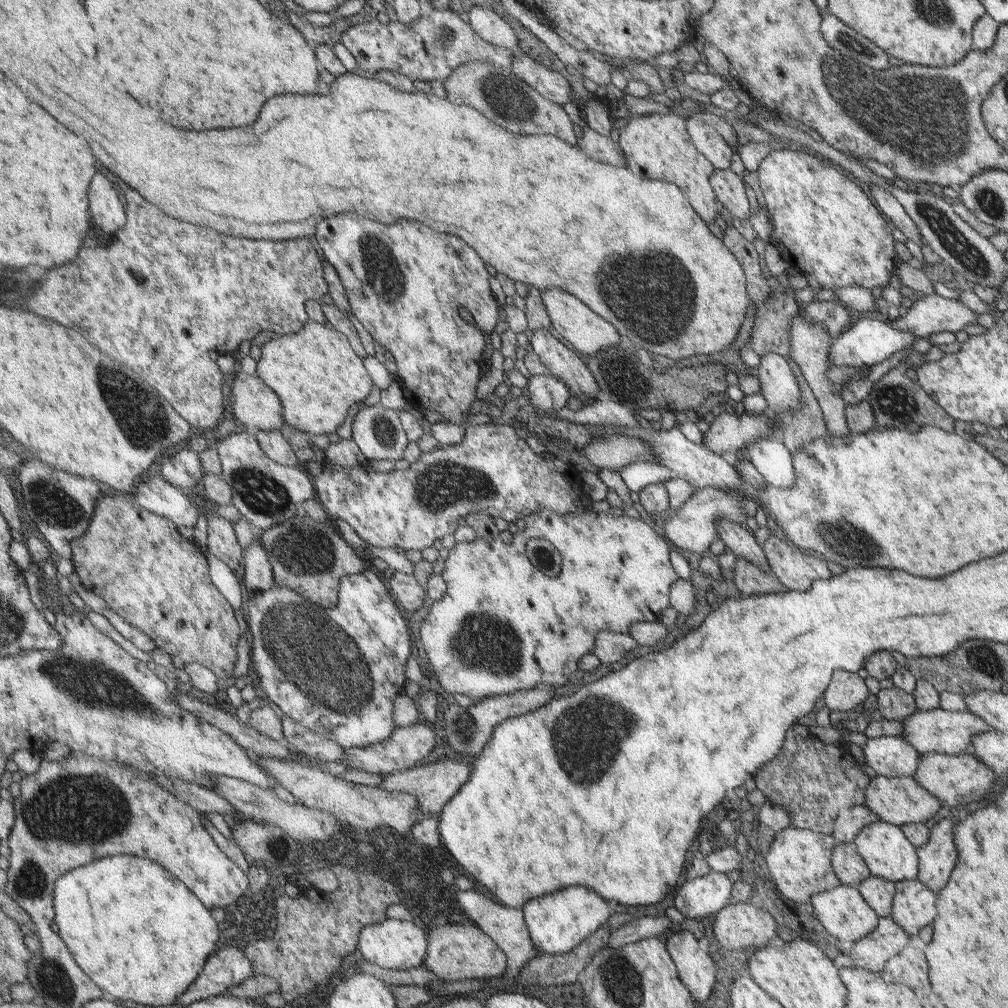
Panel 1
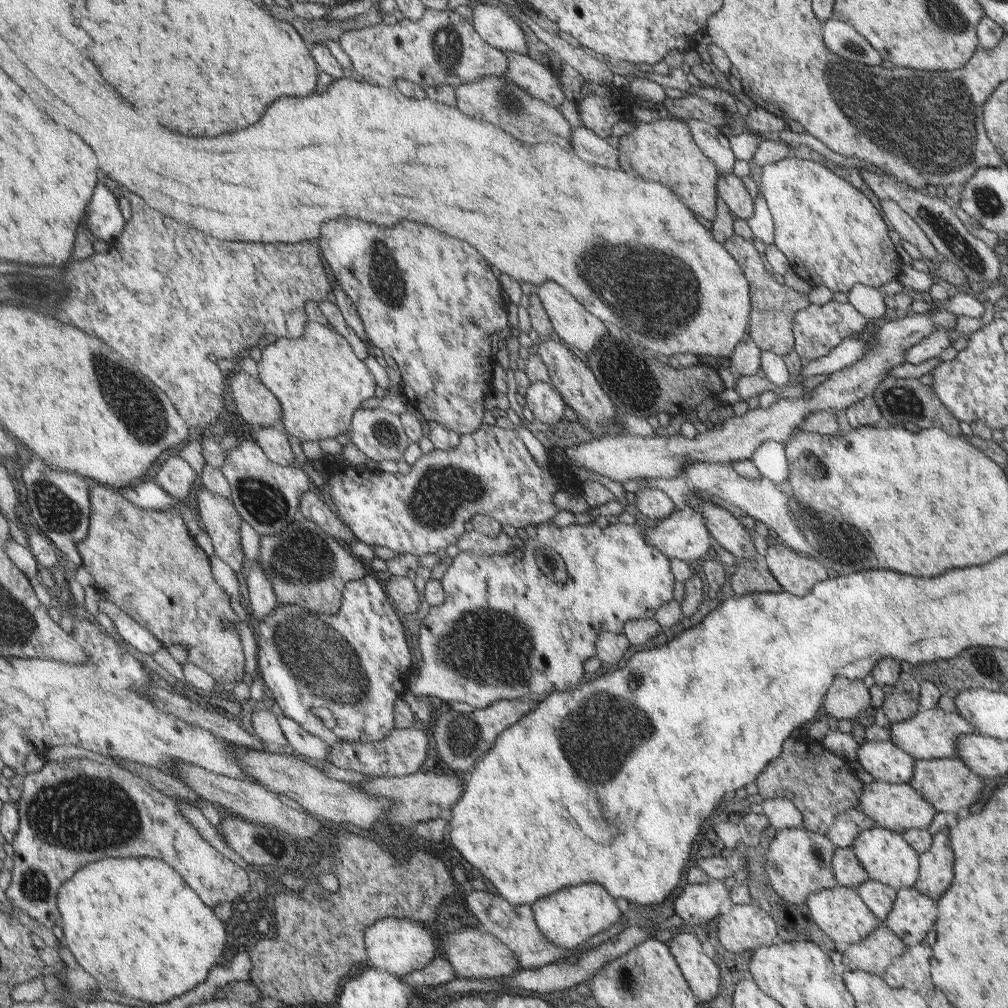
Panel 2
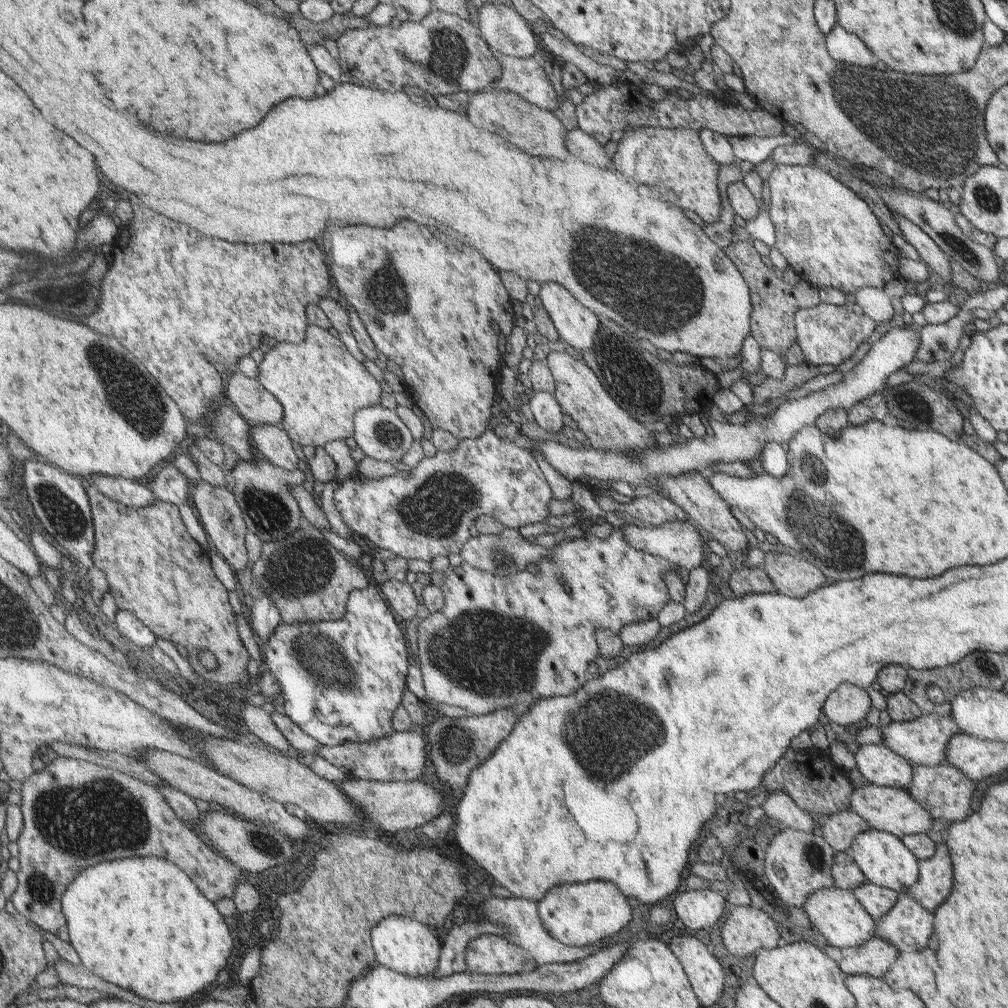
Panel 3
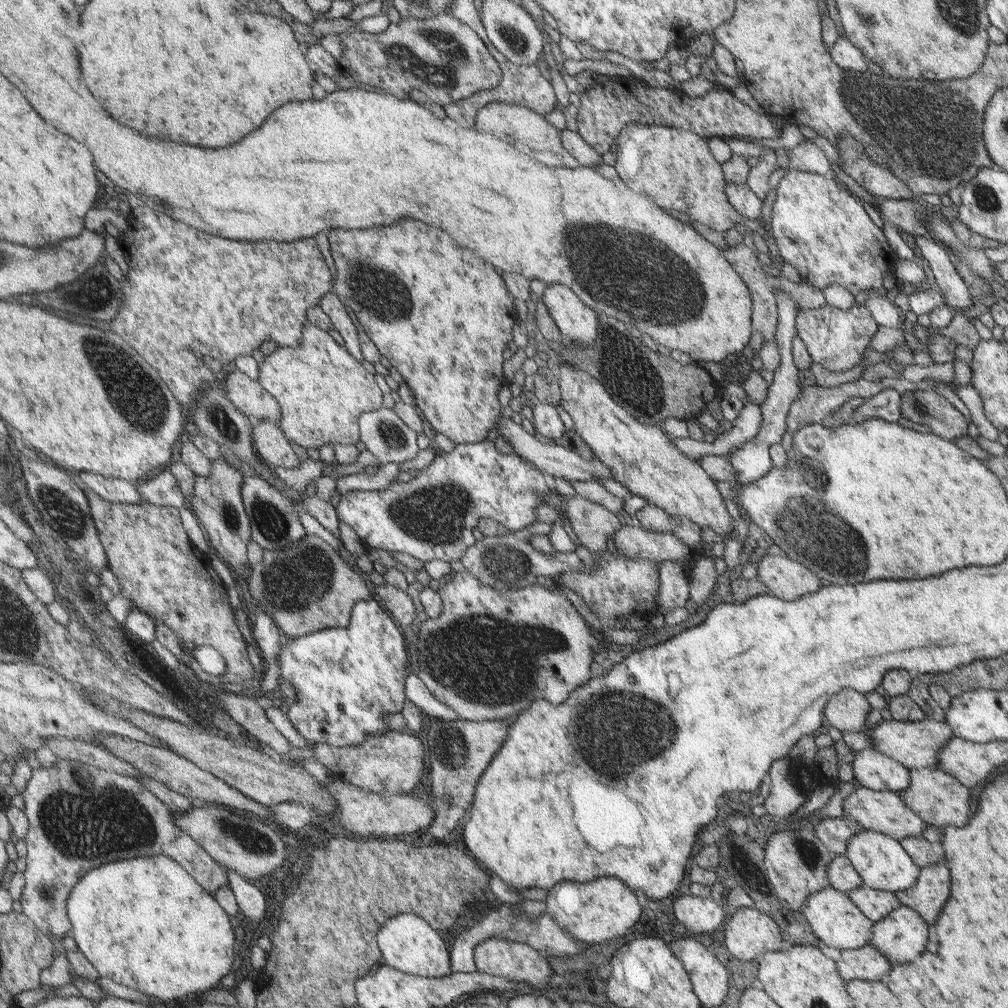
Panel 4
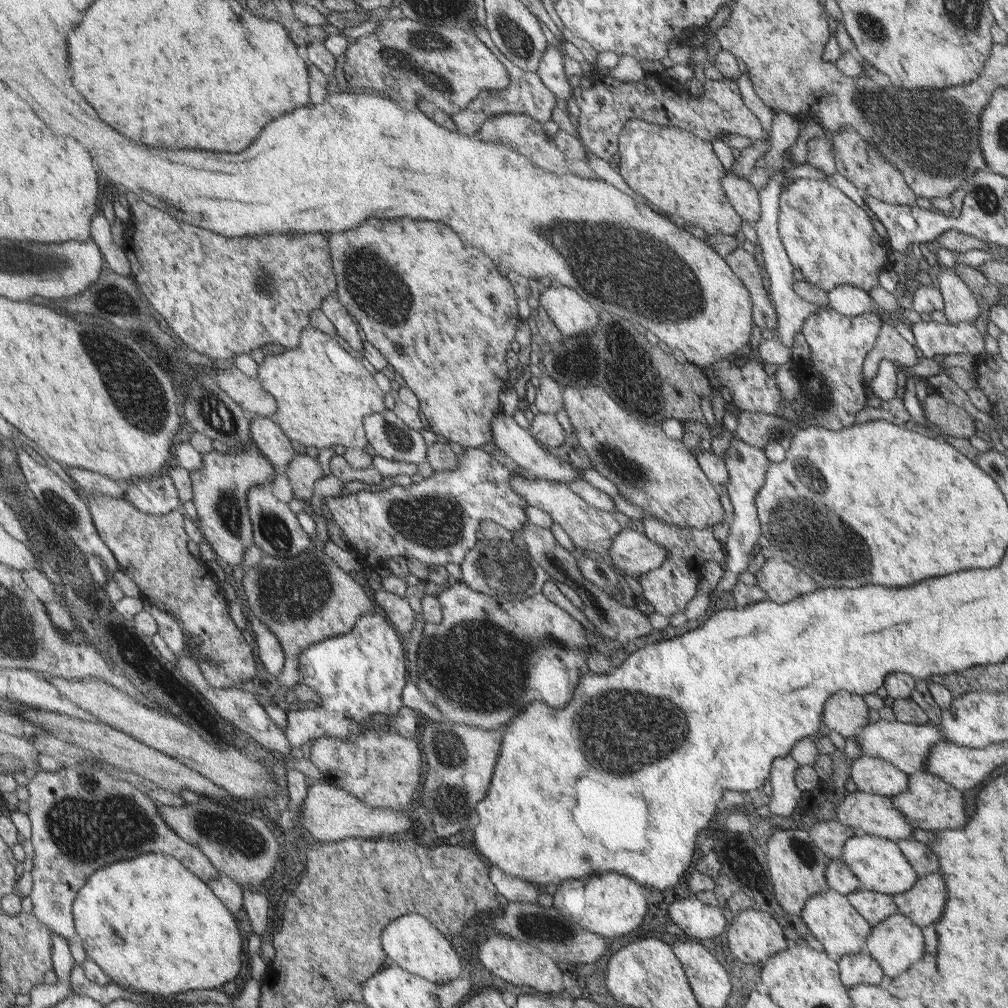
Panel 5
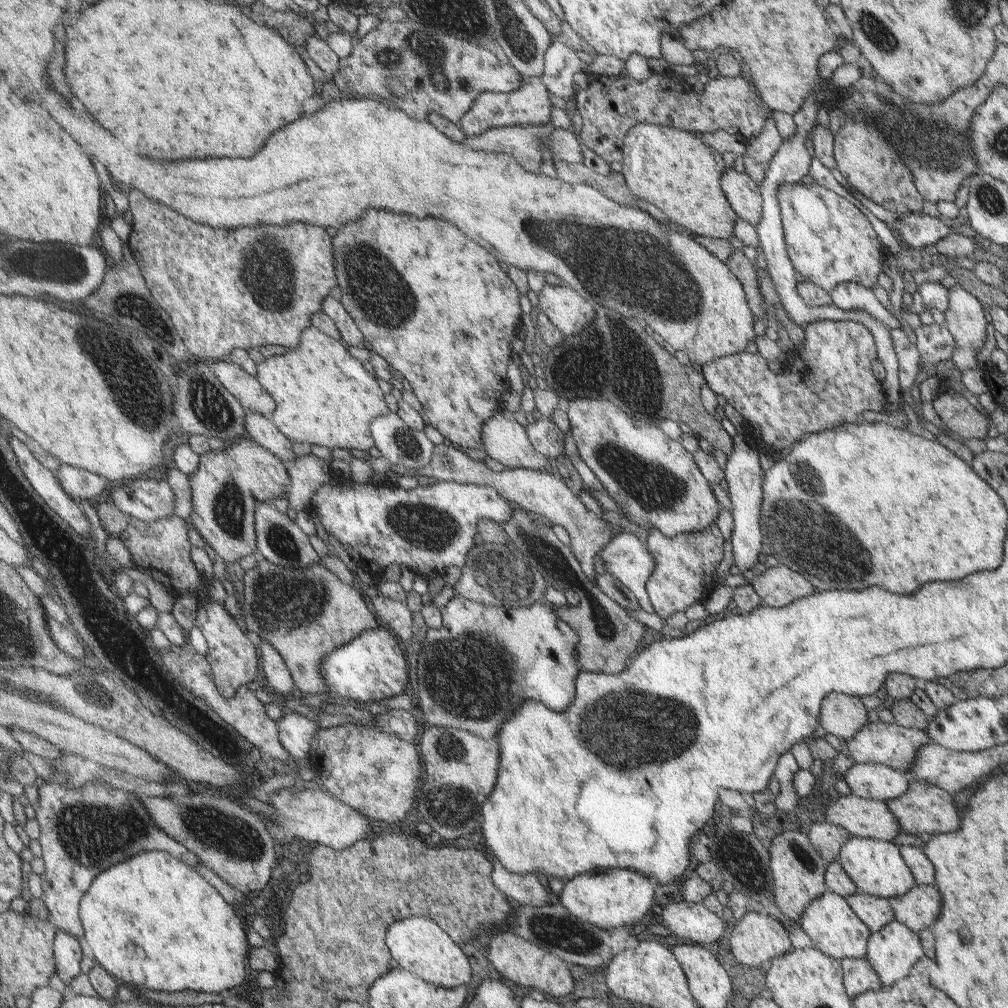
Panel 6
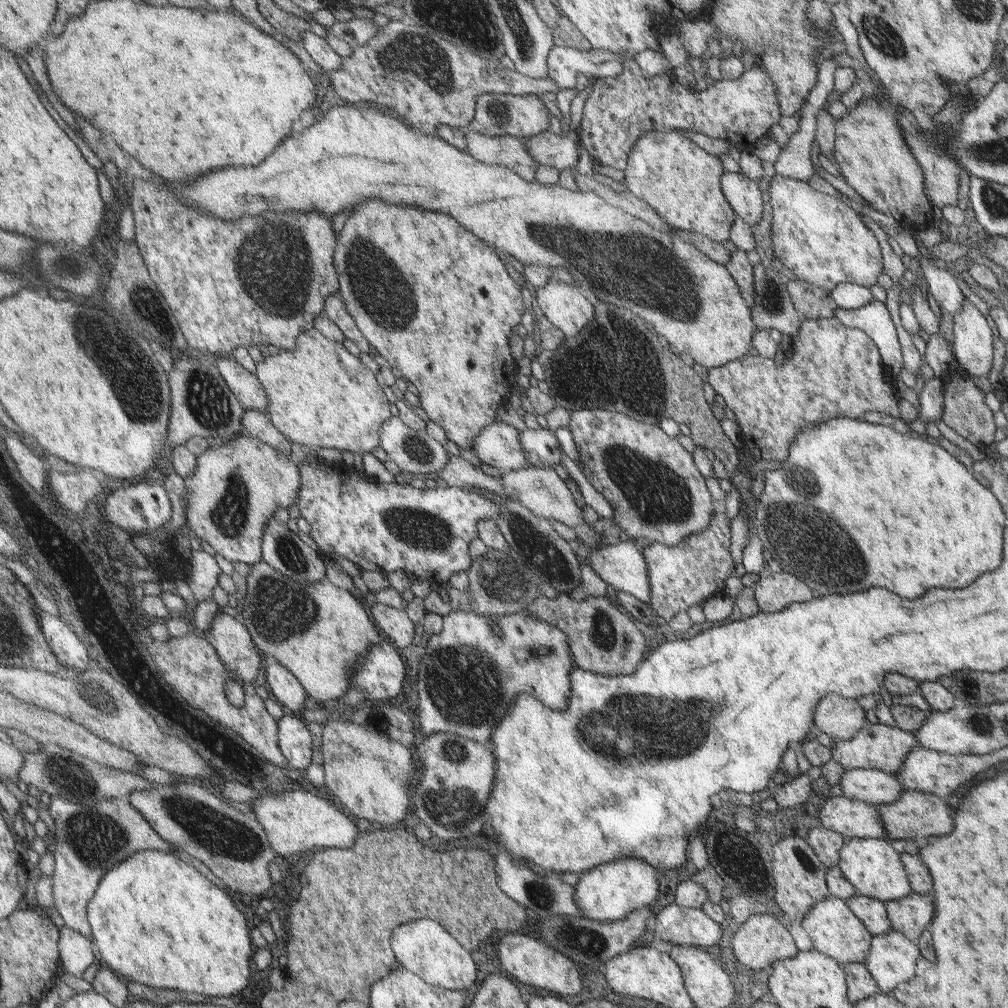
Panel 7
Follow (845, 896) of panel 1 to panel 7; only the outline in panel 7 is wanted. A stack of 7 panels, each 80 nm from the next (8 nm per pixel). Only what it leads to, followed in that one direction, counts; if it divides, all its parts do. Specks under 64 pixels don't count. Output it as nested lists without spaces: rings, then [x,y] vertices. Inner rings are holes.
[[[827,896],[827,899],[819,900],[819,903],[803,916],[800,926],[809,937],[814,950],[829,956],[832,960],[837,960],[839,964],[864,963],[869,954],[870,941],[873,938],[849,910],[846,902],[838,897]]]

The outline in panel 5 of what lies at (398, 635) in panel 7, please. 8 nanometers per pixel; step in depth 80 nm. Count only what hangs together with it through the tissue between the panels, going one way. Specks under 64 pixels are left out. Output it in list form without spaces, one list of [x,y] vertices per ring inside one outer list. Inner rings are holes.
[[[382,589],[375,593],[375,601],[378,607],[387,612],[387,616],[391,618],[391,624],[398,629],[399,634],[407,634],[413,628],[415,614],[405,597],[401,598]]]

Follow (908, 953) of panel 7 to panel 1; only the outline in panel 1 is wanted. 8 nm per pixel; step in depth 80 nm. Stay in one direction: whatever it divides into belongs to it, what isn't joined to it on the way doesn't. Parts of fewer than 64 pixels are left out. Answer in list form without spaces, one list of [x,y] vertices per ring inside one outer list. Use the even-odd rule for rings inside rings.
[[[918,880],[894,884],[893,907],[889,918],[899,925],[907,936],[931,924],[937,910],[937,896]]]

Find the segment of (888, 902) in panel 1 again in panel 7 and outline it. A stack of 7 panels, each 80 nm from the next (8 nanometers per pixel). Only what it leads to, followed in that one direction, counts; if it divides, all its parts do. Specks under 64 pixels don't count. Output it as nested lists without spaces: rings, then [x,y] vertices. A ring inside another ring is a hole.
[[[856,894],[846,901],[846,906],[872,938],[890,930],[890,918],[887,917],[886,904],[882,901]]]

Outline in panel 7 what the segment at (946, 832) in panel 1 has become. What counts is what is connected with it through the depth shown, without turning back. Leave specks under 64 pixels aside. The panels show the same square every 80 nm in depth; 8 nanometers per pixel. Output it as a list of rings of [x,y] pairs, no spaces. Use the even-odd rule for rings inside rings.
[[[911,892],[906,900],[887,901],[886,912],[890,918],[890,928],[905,934],[916,942],[917,938],[930,927],[933,919],[933,897],[931,894]]]

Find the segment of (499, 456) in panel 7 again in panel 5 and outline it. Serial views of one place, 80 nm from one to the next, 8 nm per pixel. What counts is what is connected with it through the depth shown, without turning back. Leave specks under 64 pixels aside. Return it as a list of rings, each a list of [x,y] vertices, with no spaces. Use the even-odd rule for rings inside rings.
[[[499,412],[499,415],[494,417],[494,423],[491,424],[491,439],[495,448],[505,454],[508,463],[516,465],[527,476],[567,484],[583,476],[582,472],[579,473],[570,462],[553,456],[546,448],[541,447],[509,414]]]

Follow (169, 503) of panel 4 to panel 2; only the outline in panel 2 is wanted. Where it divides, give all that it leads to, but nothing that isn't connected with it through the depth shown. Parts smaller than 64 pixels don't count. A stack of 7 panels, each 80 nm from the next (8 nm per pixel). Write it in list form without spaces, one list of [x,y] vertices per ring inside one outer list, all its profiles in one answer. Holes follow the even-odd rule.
[[[176,454],[168,458],[156,474],[157,482],[179,503],[191,494],[191,486],[197,478],[195,470]]]

